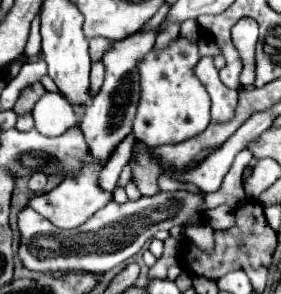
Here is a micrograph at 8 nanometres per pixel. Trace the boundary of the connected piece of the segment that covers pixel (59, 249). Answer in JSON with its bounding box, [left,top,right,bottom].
[17,192,205,274]

